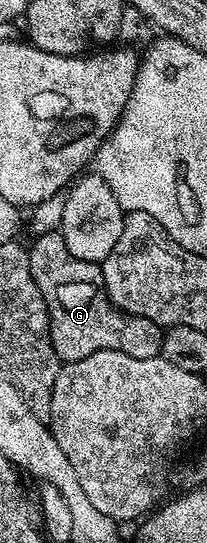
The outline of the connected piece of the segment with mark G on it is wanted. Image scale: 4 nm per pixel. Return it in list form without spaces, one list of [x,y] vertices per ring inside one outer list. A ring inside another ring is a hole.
[[[59,231],[41,234],[32,241],[29,267],[51,316],[51,342],[60,362],[80,361],[97,351],[121,351],[133,359],[162,354],[164,330],[149,319],[122,313],[110,301],[103,286],[102,264],[74,257]]]

